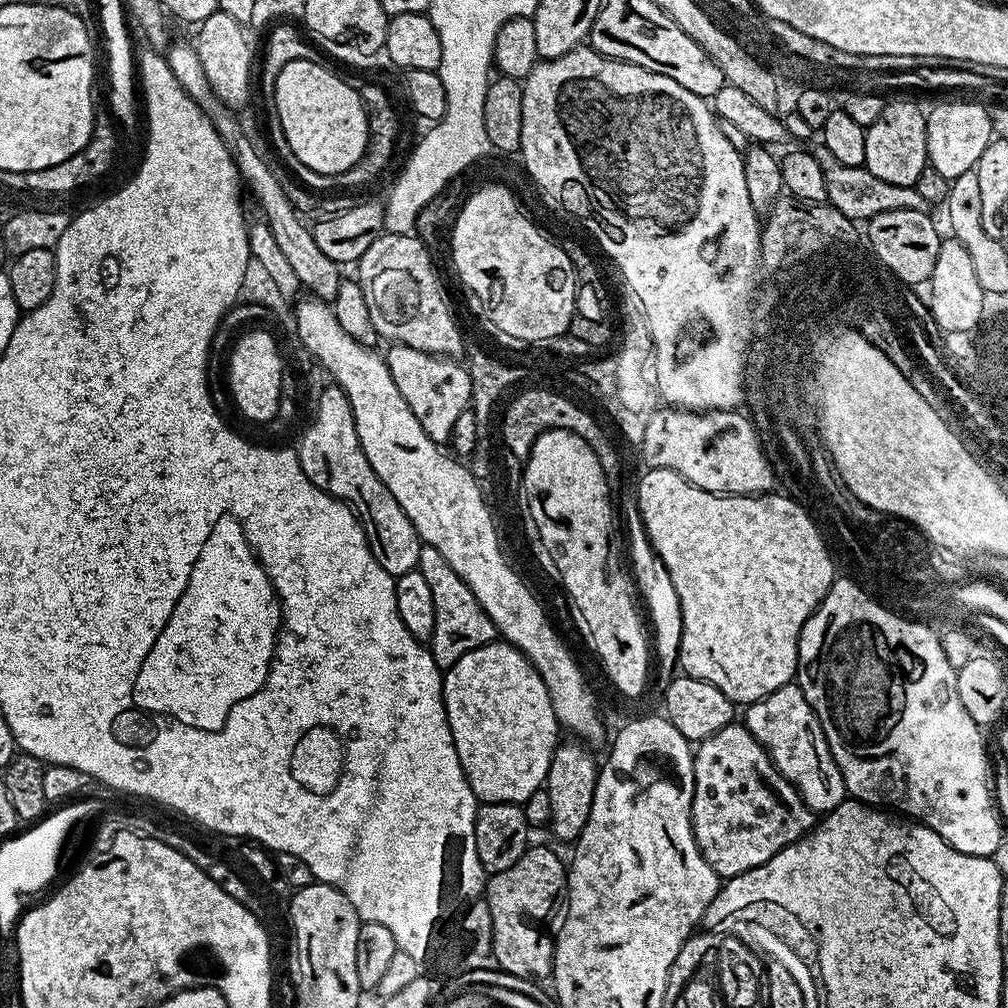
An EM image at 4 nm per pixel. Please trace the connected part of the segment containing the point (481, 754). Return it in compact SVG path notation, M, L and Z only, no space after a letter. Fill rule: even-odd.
M493 642L478 646L478 650L470 650L470 654L462 654L462 658L458 658L443 677L444 705L454 734L454 746L477 801L523 805L530 794L541 791L548 779L552 755L558 747L558 725L546 682L542 682L535 666L507 642Z

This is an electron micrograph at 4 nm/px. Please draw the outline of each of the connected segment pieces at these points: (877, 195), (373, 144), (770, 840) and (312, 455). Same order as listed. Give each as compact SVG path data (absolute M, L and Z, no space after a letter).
M823 146L811 149L813 158L822 166L822 174L826 182L827 201L844 217L853 222L866 222L887 210L912 209L919 212L928 212L930 205L916 188L896 186L894 183L884 182L877 175L870 174L863 165L858 167L846 166L830 154L830 150Z
M364 76L351 77L350 83L359 92L360 101L364 103L364 109L368 115L368 145L360 161L350 170L337 176L323 176L310 170L302 162L293 159L290 164L292 172L306 187L312 188L308 190L319 190L324 194L332 194L340 190L336 188L356 188L359 184L368 184L375 176L383 174L384 167L391 162L392 155L396 152L396 135L400 132L400 120L396 117L396 108L392 105L391 98L384 93L382 85L371 84Z
M733 722L722 726L718 734L699 741L694 755L694 794L692 795L692 833L698 850L706 862L721 878L737 876L746 870L754 870L786 846L807 836L814 828L814 814L800 797L800 791L776 769L774 762L743 723Z
M339 386L331 387L321 390L316 400L316 413L298 443L300 465L302 470L306 470L306 478L310 478L310 482L337 500L343 500L355 512L382 570L394 577L401 576L419 565L422 541L410 518L406 518L406 510L398 506L394 494L390 494L382 478L374 474L374 466L370 466L370 458L366 458L362 442L358 442L358 426L354 422L350 398L346 398Z

